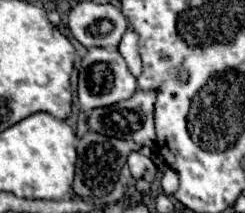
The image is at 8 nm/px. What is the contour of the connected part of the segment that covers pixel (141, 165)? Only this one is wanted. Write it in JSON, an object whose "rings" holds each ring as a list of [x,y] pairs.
{"rings":[[[130,153],[128,155],[128,167],[134,179],[146,179],[148,183],[152,183],[158,175],[156,165],[152,163],[150,157],[144,157],[142,153]]]}

